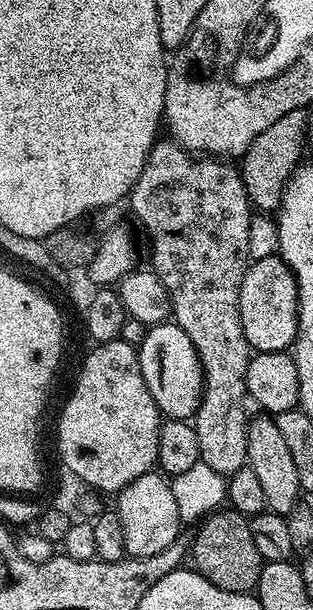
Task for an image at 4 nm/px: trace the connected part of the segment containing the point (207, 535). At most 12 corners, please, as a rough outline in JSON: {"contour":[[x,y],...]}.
{"contour":[[208,514],[190,541],[196,572],[252,593],[266,562],[249,518]]}

